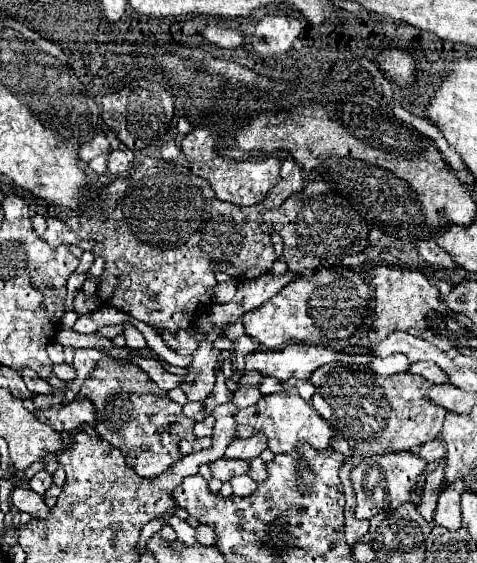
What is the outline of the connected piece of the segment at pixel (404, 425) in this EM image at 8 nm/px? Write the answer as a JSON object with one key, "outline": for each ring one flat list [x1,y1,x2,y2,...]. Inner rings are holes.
{"outline":[[330,363,320,367,316,375,312,375,310,381,316,387,312,405,334,427,334,431,342,435,350,445,350,457,344,461,340,469,340,479,346,495,344,535,346,541,354,545,368,533,370,523,354,517,356,493,348,477,350,471,366,457,374,457,384,451,402,451,402,449,416,451,424,443,432,441,434,435,440,435,442,431,446,409,424,399,424,391,428,391,432,383,426,381,422,375,412,375,404,371,404,373,380,377,372,373,370,365,342,365,340,371,336,367,338,363],[432,427,434,427,434,435,432,435]]}

